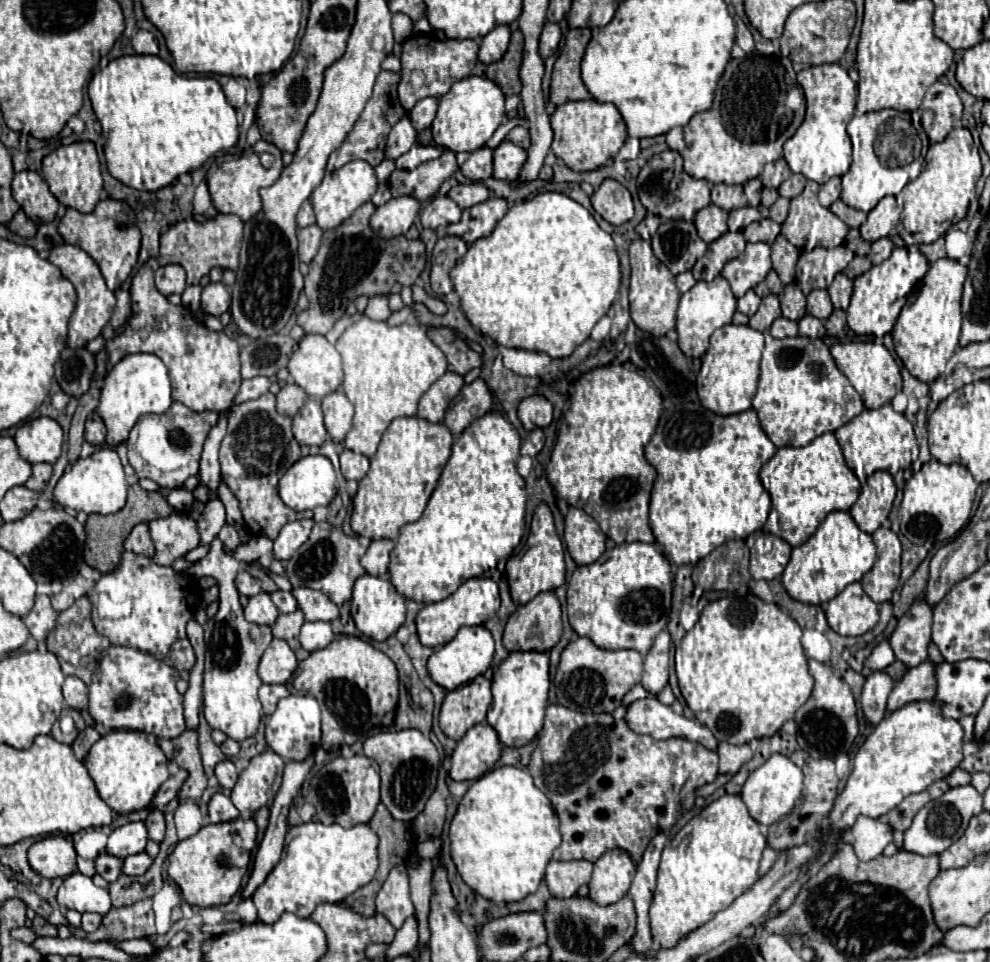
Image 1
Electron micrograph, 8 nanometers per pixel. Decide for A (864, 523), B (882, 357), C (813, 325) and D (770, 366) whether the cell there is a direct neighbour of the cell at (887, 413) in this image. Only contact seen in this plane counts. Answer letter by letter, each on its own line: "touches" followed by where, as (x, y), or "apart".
A: touches (873, 474)
B: touches (877, 407)
C: apart
D: touches (848, 421)

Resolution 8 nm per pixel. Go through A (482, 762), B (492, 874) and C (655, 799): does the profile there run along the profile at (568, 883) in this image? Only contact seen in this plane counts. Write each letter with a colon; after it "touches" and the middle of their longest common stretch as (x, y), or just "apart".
A: apart
B: touches (545, 869)
C: touches (572, 859)

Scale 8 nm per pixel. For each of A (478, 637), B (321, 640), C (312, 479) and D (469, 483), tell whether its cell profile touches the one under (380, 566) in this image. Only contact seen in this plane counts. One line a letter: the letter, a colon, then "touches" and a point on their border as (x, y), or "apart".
A: apart
B: apart
C: apart
D: touches (388, 559)

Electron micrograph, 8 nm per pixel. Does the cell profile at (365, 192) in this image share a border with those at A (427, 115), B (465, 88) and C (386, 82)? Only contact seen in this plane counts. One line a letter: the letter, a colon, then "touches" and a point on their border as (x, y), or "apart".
A: apart
B: apart
C: touches (350, 161)

